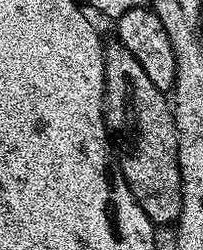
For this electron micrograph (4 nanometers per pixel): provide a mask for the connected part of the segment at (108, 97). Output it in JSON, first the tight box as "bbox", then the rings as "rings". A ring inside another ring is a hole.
{"bbox":[103,41,183,224],"rings":[[[118,41],[108,42],[103,56],[105,61],[105,114],[107,126],[112,132],[119,134],[121,142],[127,146],[127,155],[118,156],[117,167],[123,172],[125,181],[141,209],[150,217],[152,223],[178,224],[179,214],[183,212],[183,182],[179,168],[179,134],[175,124],[175,113],[168,96],[153,81],[149,81],[145,69],[135,60],[133,53],[125,49],[125,45]]]}

